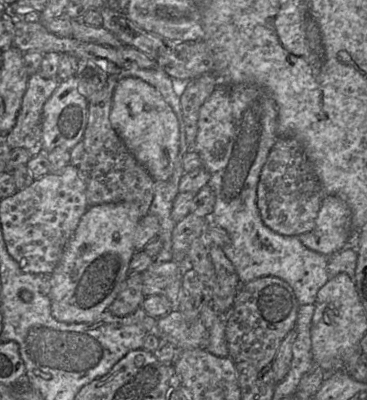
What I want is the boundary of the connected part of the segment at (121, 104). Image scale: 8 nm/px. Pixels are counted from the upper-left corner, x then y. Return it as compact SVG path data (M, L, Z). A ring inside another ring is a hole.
M136 77L118 79L112 97L110 122L127 149L154 181L169 179L179 152L179 122L170 105L153 86Z

